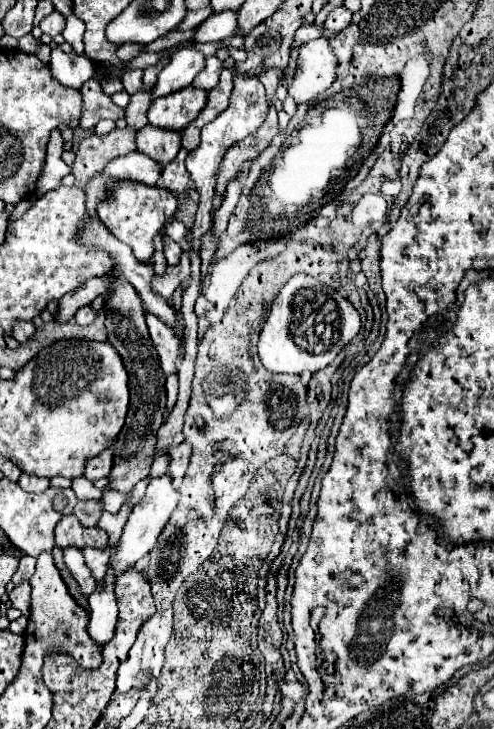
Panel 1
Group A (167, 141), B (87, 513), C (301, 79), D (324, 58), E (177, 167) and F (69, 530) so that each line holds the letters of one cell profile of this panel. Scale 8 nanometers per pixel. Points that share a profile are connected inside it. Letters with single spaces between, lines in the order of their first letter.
A
B
C D
E
F

